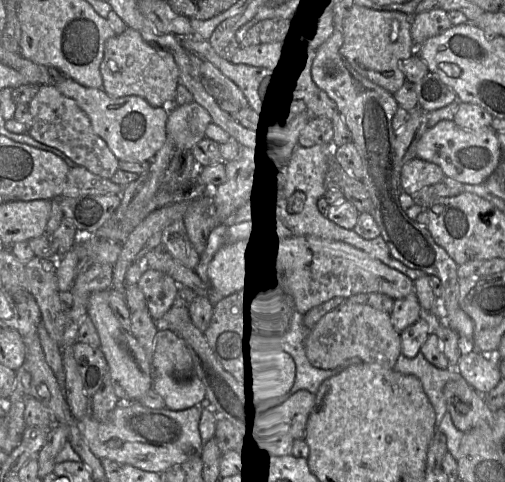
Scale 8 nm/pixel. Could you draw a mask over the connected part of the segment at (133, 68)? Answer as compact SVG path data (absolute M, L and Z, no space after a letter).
M128 27L105 42L100 73L102 89L110 97L139 96L153 107L174 104L178 69L172 55L149 46L134 29Z

